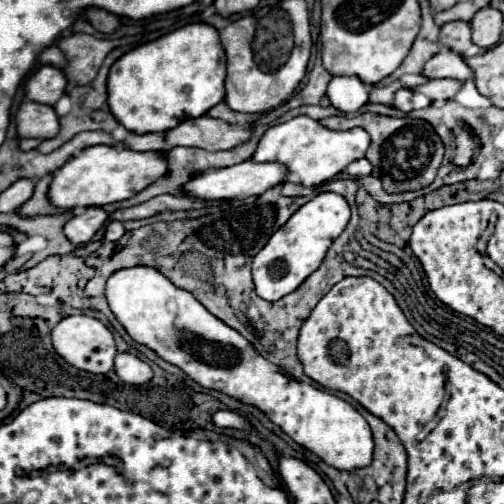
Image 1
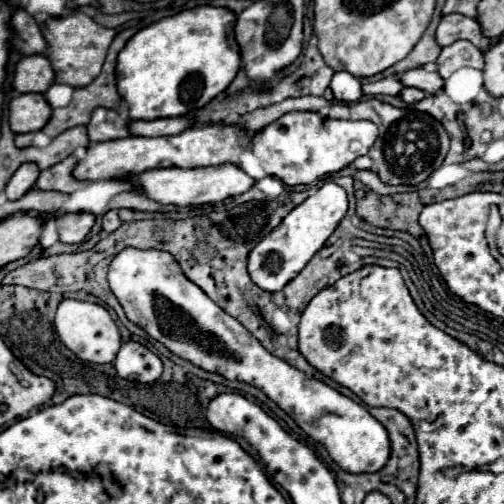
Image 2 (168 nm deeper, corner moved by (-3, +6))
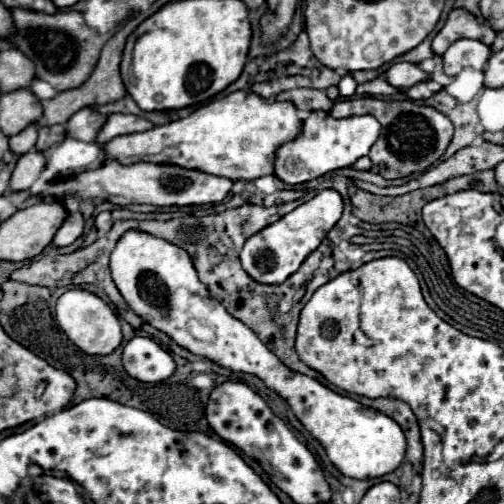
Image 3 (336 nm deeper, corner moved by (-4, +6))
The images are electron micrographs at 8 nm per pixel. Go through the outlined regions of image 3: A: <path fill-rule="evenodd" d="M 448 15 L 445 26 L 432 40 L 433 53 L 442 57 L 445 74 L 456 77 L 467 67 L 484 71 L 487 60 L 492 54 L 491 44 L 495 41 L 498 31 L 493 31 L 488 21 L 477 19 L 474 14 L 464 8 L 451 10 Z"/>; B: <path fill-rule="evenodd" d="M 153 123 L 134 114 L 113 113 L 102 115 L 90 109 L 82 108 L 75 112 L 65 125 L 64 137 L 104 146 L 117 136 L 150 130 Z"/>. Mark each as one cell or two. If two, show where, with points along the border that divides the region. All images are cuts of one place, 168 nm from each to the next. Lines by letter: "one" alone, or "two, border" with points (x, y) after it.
A: two, border (490, 46), (478, 39), (461, 38), (457, 39), (442, 54), (442, 57)
B: two, border (107, 116), (96, 133), (96, 140)

